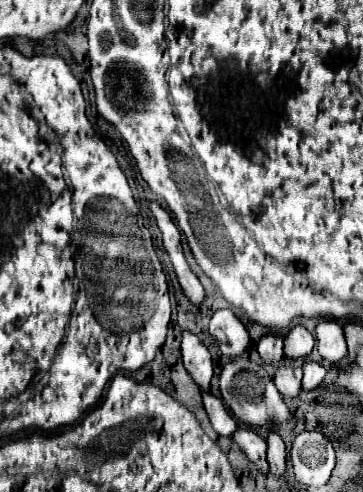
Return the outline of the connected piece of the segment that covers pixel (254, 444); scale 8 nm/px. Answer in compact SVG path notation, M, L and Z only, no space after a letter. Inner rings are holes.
M240 427L236 431L236 437L232 439L242 449L242 453L248 457L248 461L252 461L260 469L262 475L268 475L270 465L266 461L266 447L268 447L266 439L258 431L248 429L248 427Z

